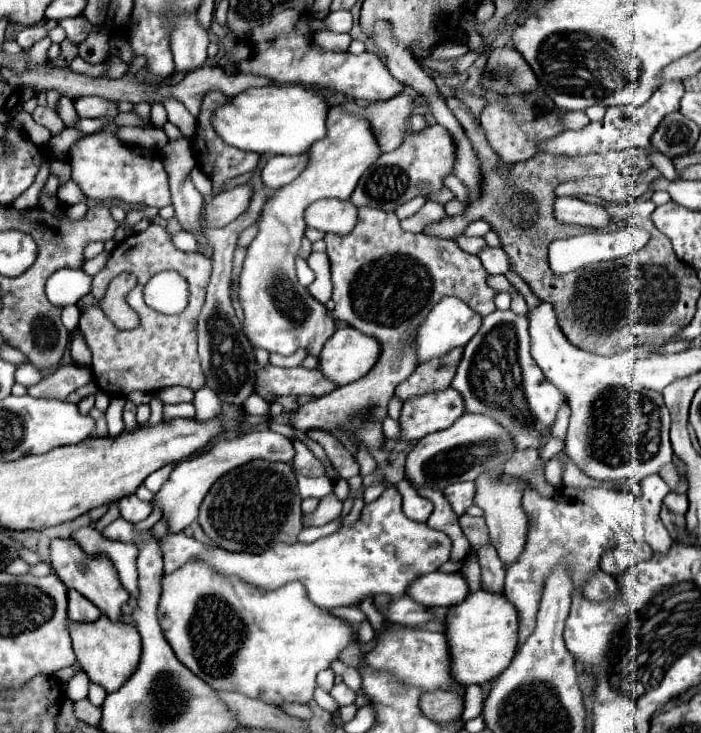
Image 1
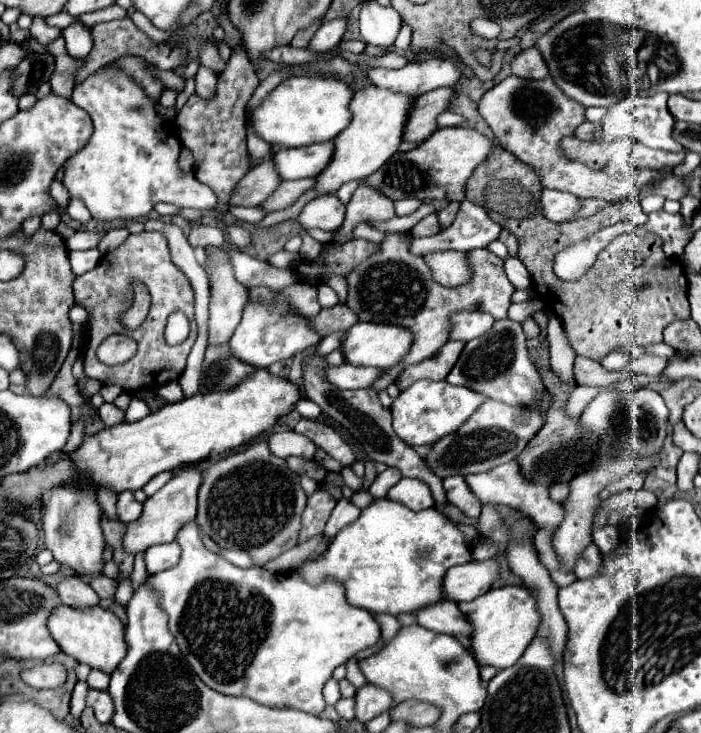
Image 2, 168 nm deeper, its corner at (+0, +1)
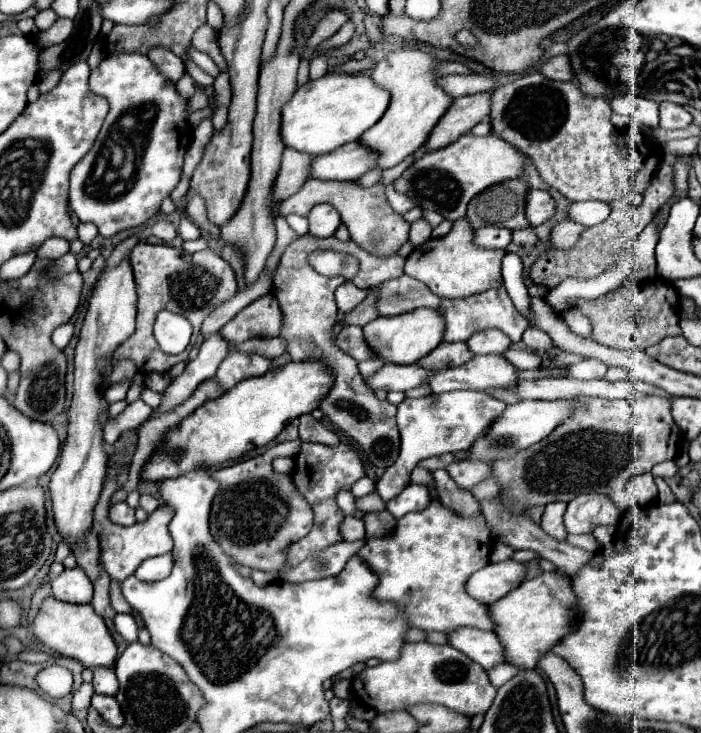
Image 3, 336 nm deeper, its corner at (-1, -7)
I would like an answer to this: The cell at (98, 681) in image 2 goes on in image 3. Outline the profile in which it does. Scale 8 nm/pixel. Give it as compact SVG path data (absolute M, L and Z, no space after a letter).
M96 668L94 670L94 692L96 694L116 694L118 692L118 680L112 668Z

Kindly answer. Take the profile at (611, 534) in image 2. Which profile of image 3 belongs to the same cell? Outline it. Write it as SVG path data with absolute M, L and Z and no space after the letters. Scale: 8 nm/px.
M600 526L600 528L594 530L594 538L596 538L596 542L598 542L600 546L606 546L606 544L614 538L612 532L614 532L612 526Z

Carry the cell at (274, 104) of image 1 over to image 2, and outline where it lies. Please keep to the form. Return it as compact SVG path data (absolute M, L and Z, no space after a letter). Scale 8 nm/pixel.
M293 76L279 84L259 108L253 112L253 126L257 134L269 142L285 148L299 148L317 142L333 140L341 134L353 112L349 108L353 100L353 90L343 80L333 76Z

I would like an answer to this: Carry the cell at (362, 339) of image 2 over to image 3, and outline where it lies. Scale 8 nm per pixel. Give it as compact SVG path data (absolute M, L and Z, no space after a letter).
M420 308L416 312L392 316L392 318L376 318L364 326L364 338L370 350L382 360L392 364L416 364L420 358L430 354L440 342L444 332L444 318L436 310Z

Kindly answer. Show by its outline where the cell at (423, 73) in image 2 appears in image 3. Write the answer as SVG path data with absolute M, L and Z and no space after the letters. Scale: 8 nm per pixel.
M452 74L452 76L438 78L436 84L440 84L440 88L444 88L444 92L448 92L448 96L458 98L458 96L476 94L476 92L488 92L488 90L496 88L496 76L494 74L486 74L486 76Z

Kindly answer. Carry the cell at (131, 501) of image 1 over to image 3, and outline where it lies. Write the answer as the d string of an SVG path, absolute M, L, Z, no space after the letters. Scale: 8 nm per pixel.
M120 502L120 504L114 504L110 508L110 520L114 524L120 524L120 526L132 526L136 522L134 518L134 508L130 508L126 502Z

